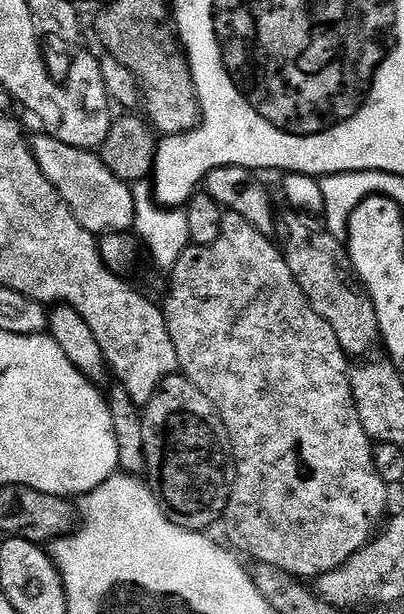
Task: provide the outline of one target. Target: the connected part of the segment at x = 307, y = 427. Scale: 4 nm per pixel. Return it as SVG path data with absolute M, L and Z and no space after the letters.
M226 213L223 228L219 228L219 240L215 240L215 244L191 244L179 256L167 278L163 309L167 332L171 332L171 344L175 344L175 356L180 373L184 374L187 380L191 380L191 384L195 384L195 388L199 388L199 392L203 392L207 400L211 400L229 433L229 443L233 449L233 467L237 474L233 477L231 496L223 515L223 527L225 526L225 534L230 542L228 545L234 551L242 550L243 553L250 554L254 558L254 563L274 566L292 574L294 578L316 580L321 575L339 568L374 537L379 523L386 517L387 487L383 480L379 480L379 472L375 472L374 443L370 442L367 432L363 432L363 424L359 424L359 412L355 408L349 379L351 359L339 344L339 336L331 332L331 324L327 324L327 320L323 320L323 316L319 316L319 312L311 308L295 276L291 276L291 268L287 268L284 253L276 241L272 242L273 240L270 235L259 232L250 222L243 220L243 216Z

